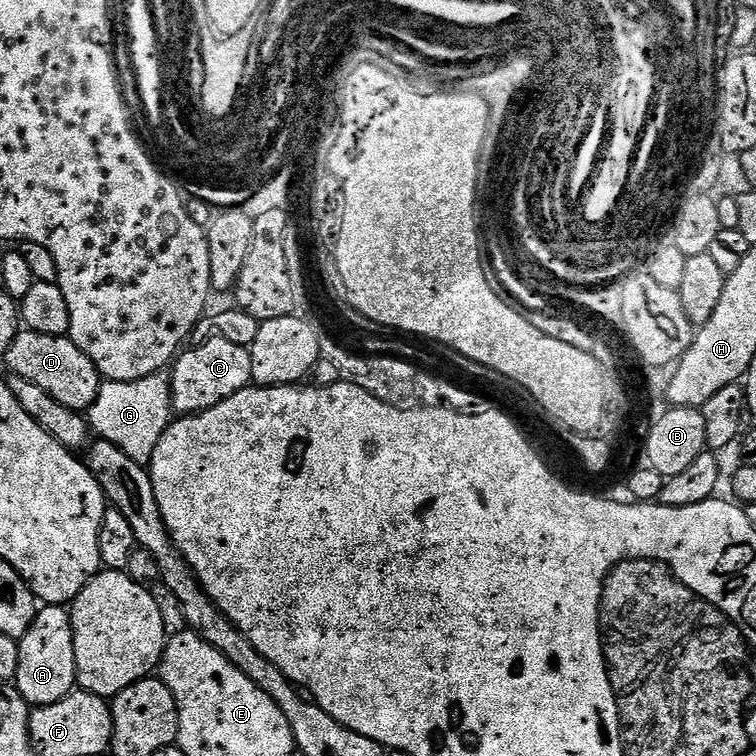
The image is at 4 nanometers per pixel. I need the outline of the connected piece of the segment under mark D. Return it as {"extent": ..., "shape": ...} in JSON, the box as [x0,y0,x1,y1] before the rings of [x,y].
{"extent":[2,330,102,413],"shape":[[[22,330],[14,338],[10,350],[3,353],[2,360],[8,363],[8,372],[14,376],[27,378],[30,382],[42,386],[50,398],[58,398],[62,406],[83,413],[98,398],[98,390],[102,383],[100,371],[74,346],[67,336],[51,336]]]}

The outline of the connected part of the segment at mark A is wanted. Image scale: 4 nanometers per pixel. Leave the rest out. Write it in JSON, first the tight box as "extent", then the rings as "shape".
{"extent":[14,604,77,708],"shape":[[[50,604],[41,607],[26,634],[19,637],[18,674],[14,686],[30,706],[45,708],[66,698],[77,687],[72,614],[67,607]]]}

